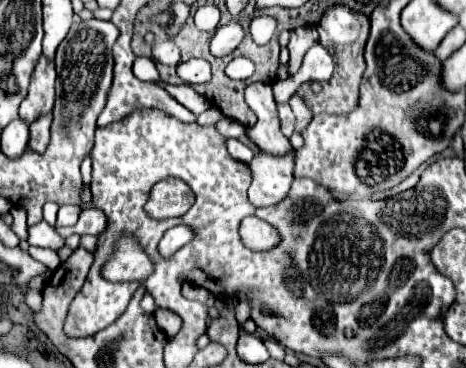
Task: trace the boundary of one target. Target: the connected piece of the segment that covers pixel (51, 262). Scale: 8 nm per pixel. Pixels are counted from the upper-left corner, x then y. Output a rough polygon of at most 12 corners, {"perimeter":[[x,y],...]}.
{"perimeter":[[29,248],[35,260],[49,270],[61,264],[59,254],[45,248]]}

